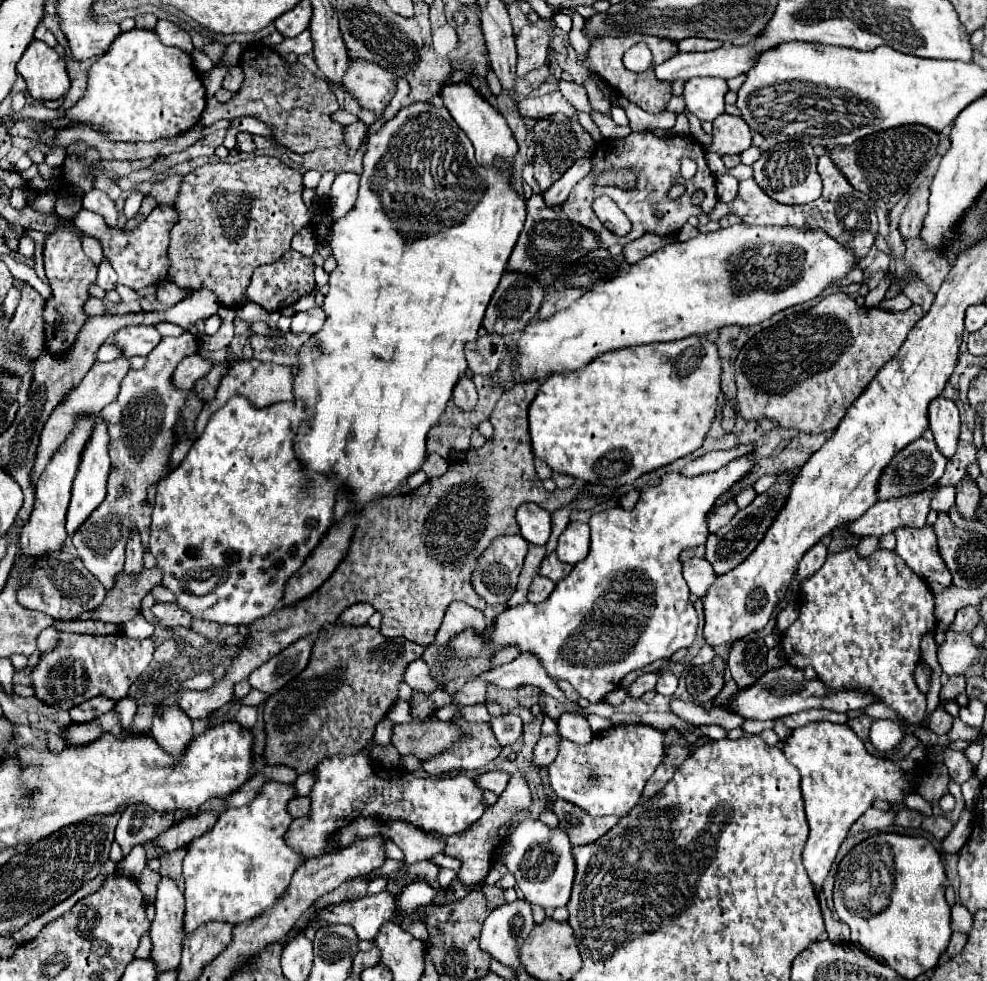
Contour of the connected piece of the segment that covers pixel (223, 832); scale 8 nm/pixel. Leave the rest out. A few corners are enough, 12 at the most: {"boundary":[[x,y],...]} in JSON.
{"boundary":[[266,780],[186,846],[184,934],[262,914],[306,862]]}

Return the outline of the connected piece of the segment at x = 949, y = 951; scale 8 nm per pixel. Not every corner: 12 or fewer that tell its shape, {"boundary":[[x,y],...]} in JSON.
{"boundary":[[960,932],[952,934],[946,956],[962,954],[966,936],[962,936]]}

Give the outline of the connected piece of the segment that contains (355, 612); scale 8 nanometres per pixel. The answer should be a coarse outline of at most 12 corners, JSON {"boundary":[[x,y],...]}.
{"boundary":[[354,604],[340,620],[362,626],[374,614],[372,604]]}

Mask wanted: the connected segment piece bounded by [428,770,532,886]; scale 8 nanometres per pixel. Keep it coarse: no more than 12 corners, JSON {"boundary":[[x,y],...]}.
{"boundary":[[522,770],[466,832],[428,834],[462,862],[456,880],[486,880],[512,820],[532,804]]}

